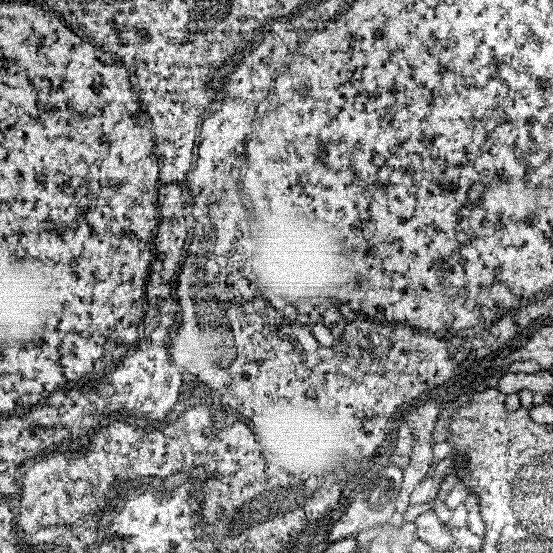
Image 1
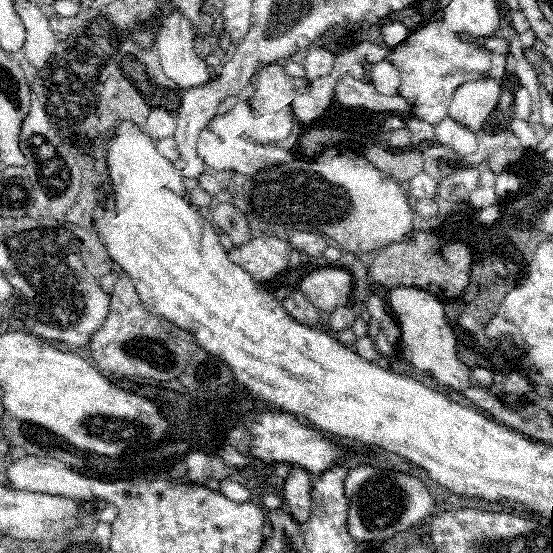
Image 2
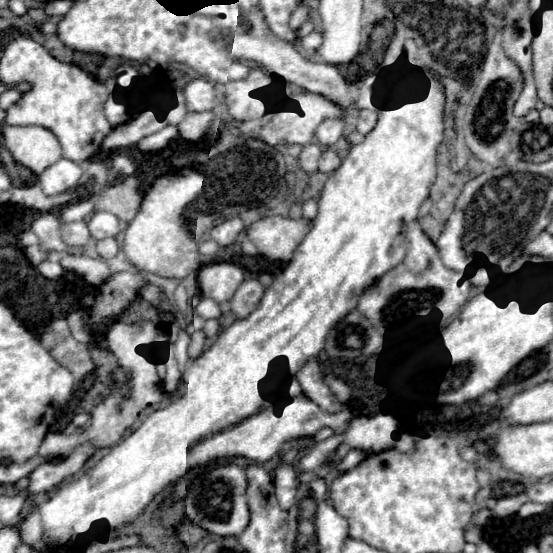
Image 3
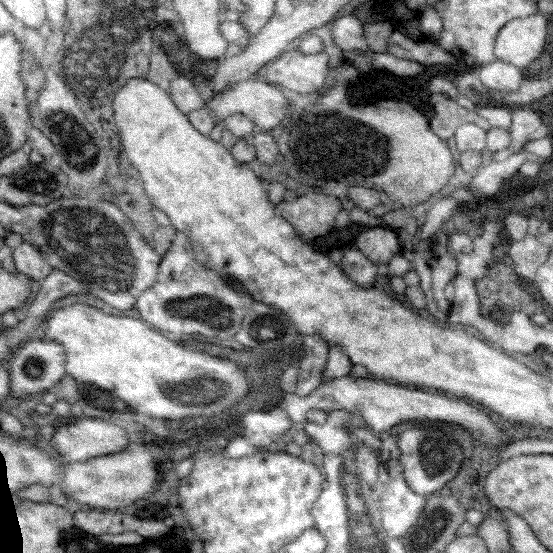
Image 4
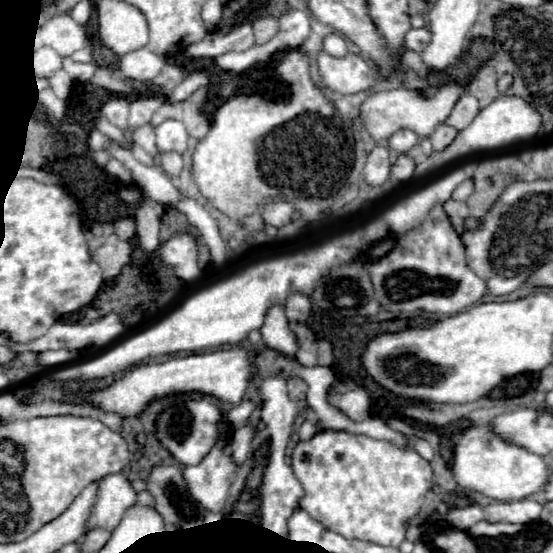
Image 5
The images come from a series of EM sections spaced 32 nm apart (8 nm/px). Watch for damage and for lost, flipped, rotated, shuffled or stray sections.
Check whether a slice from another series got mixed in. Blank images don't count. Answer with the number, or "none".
1

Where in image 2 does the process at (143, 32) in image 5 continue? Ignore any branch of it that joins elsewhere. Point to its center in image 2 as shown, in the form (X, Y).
(470, 104)

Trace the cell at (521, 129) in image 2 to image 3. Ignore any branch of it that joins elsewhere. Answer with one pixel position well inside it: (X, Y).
(0, 183)

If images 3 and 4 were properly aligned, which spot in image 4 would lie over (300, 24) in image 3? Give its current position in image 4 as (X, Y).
(241, 12)

